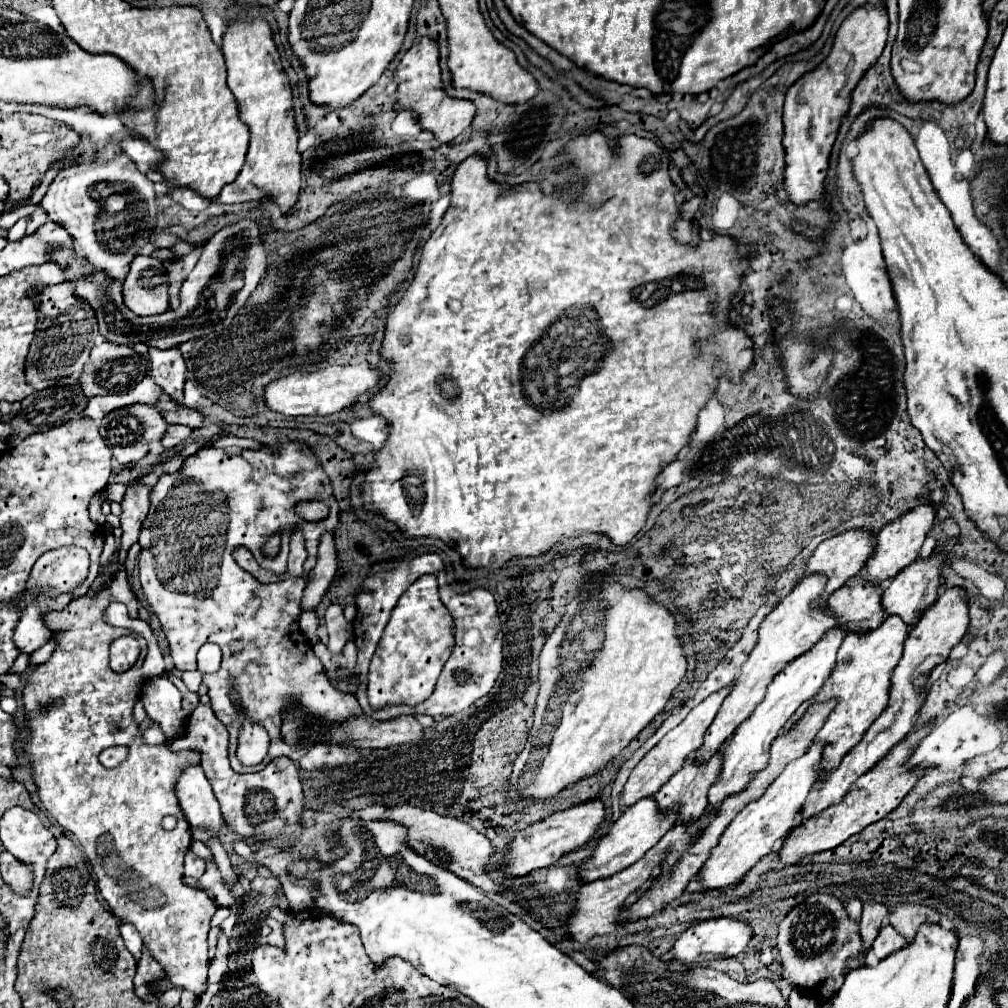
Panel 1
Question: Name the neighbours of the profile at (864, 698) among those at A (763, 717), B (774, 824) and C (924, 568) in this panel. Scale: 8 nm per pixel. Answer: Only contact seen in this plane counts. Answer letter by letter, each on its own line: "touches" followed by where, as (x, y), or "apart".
A: touches (833, 669)
B: touches (823, 754)
C: touches (901, 618)

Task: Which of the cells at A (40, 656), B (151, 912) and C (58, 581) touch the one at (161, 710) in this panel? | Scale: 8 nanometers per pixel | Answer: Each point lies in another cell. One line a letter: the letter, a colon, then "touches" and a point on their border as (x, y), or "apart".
A: apart
B: touches (141, 690)
C: apart

